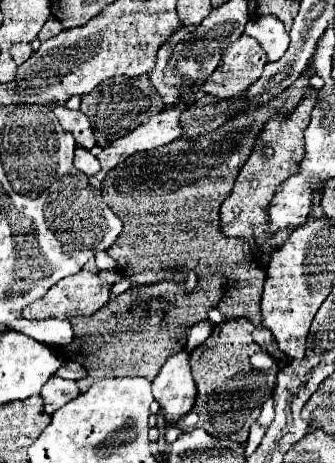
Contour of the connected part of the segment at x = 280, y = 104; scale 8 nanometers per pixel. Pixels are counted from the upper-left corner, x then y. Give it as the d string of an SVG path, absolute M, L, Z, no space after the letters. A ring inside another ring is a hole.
M314 67L306 69L304 75L276 99L250 107L248 113L236 115L228 123L202 133L196 139L180 137L164 147L136 153L106 175L102 195L112 209L116 209L116 215L124 219L124 231L108 249L108 255L118 261L118 269L124 277L134 279L132 287L152 285L166 279L184 283L184 271L196 271L196 275L224 271L226 277L250 285L264 279L264 269L252 259L250 243L226 237L220 231L220 205L232 193L238 171L248 161L266 121L270 117L286 119L312 89L312 75ZM232 157L238 159L234 169L230 169ZM176 265L182 269L180 273L174 273Z

